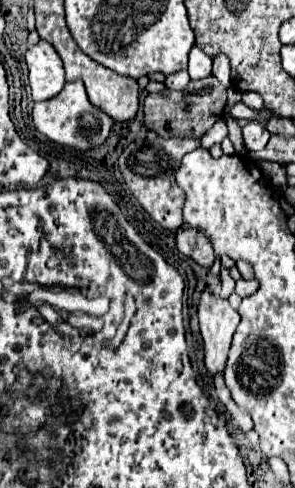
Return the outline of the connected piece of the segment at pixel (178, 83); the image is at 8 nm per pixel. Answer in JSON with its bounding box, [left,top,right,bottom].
[166,70,190,90]

